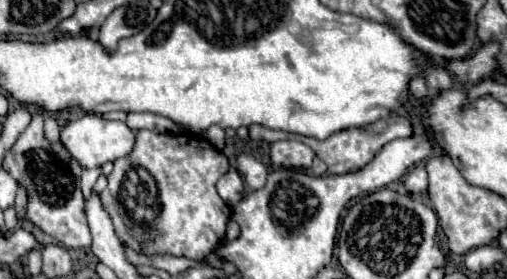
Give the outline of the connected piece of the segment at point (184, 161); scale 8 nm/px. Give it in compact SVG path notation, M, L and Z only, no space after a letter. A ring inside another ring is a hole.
M141 129L135 133L135 145L133 145L133 151L121 159L117 159L113 163L113 171L111 175L107 177L109 183L107 183L107 189L99 195L101 197L101 203L103 203L103 209L111 215L111 221L115 225L115 233L117 237L129 245L131 249L135 251L141 251L141 253L169 253L169 255L177 255L177 257L189 257L189 259L205 259L225 237L225 225L227 225L227 219L229 219L229 205L217 195L215 191L215 183L221 175L227 173L229 169L229 161L227 157L217 151L207 139L201 139L199 137L199 149L193 149L191 145L195 143L191 137L197 137L197 135L191 135L191 133L155 133L155 131L149 131L149 129ZM131 169L145 169L153 181L155 181L155 187L157 187L157 207L159 207L159 213L149 221L149 223L135 223L131 221L131 215L127 213L125 209L125 201L123 201L123 193L125 193L125 181L127 181L127 173Z

